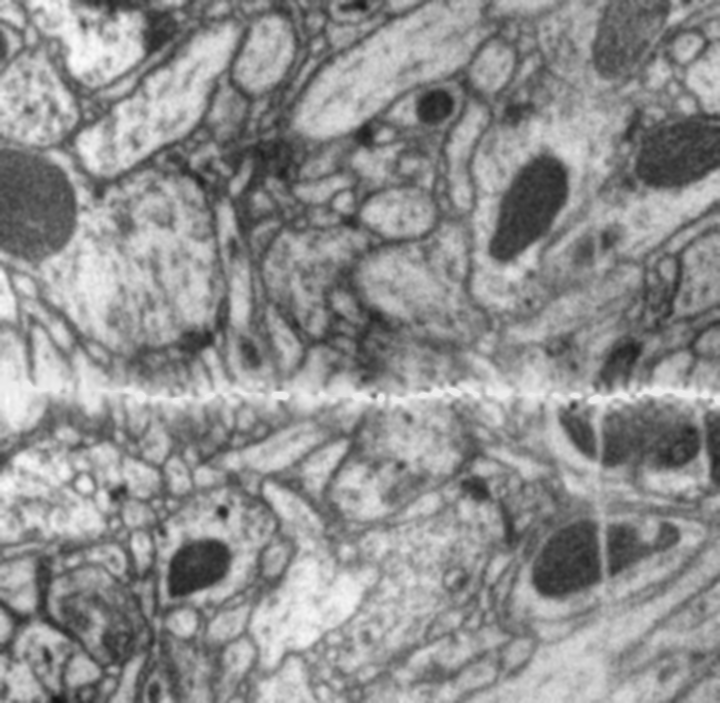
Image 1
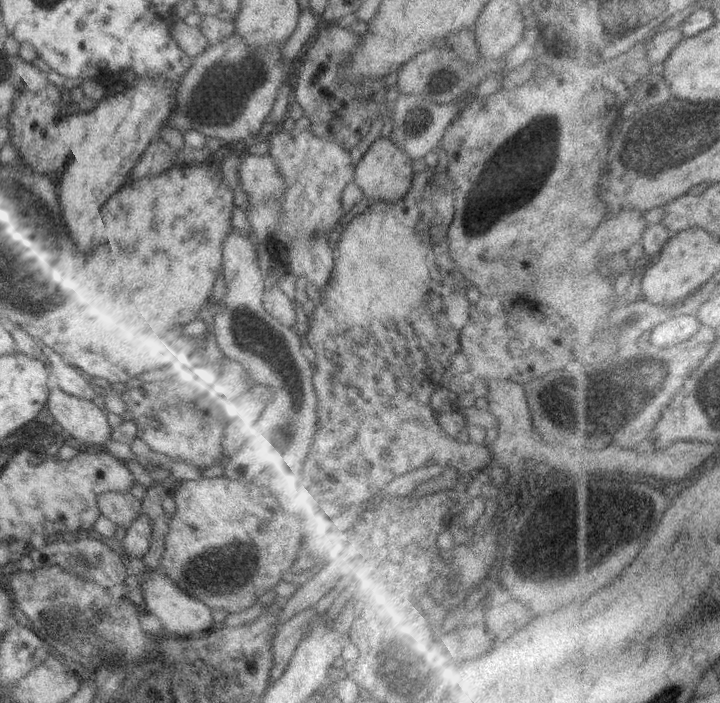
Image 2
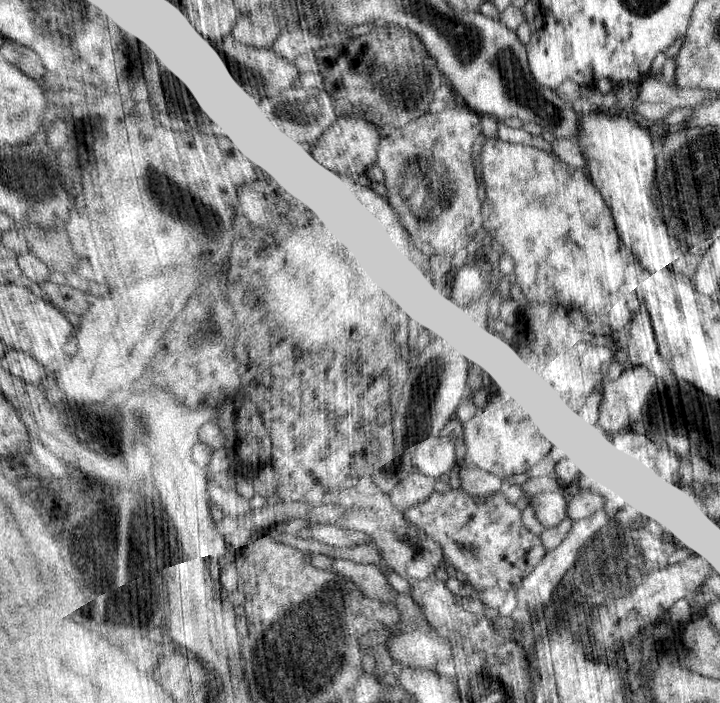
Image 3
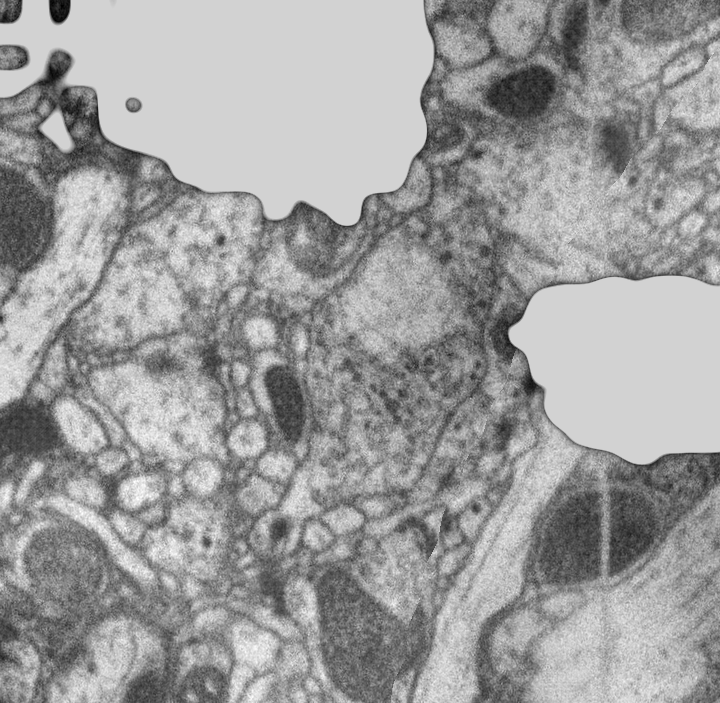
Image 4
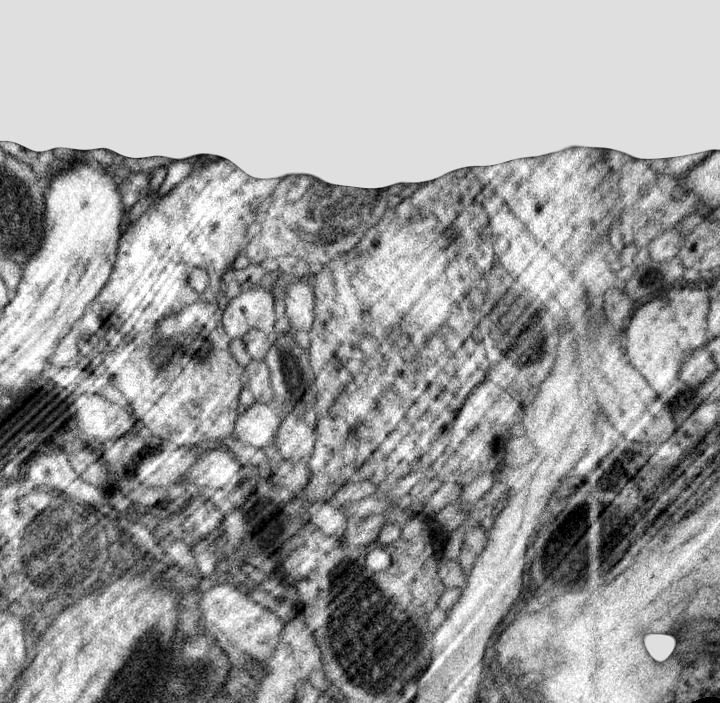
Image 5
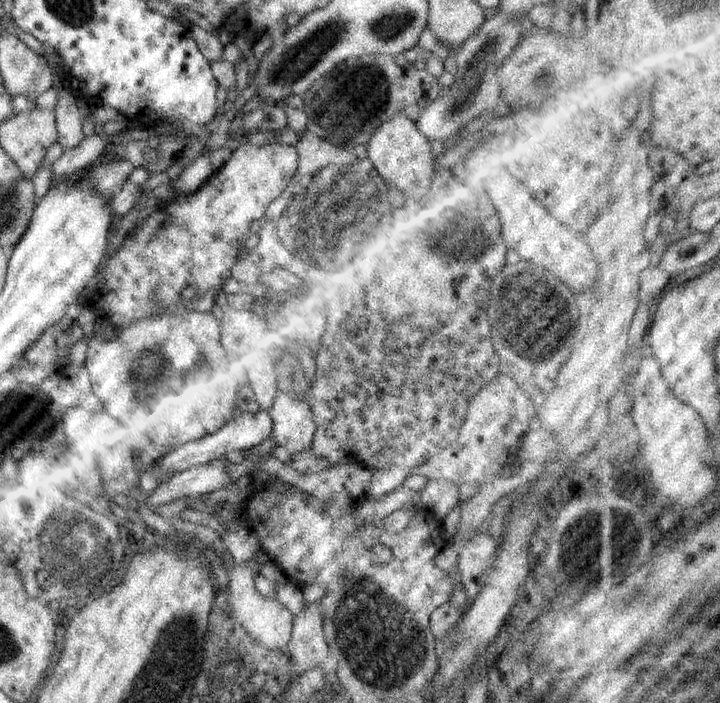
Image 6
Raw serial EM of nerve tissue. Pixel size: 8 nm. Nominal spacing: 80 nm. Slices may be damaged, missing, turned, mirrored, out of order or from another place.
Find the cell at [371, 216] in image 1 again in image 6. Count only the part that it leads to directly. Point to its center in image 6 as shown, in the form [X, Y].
[400, 154]

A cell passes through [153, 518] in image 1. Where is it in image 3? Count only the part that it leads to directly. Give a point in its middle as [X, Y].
[585, 503]

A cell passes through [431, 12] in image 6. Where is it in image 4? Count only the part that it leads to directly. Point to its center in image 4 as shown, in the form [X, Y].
[461, 41]

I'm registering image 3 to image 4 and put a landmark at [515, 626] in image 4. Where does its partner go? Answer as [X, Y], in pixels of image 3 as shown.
[173, 668]

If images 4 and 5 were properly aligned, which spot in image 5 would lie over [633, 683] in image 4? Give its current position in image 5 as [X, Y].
[622, 683]

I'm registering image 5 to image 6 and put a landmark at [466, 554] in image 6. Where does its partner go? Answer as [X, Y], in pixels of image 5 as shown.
[463, 559]

